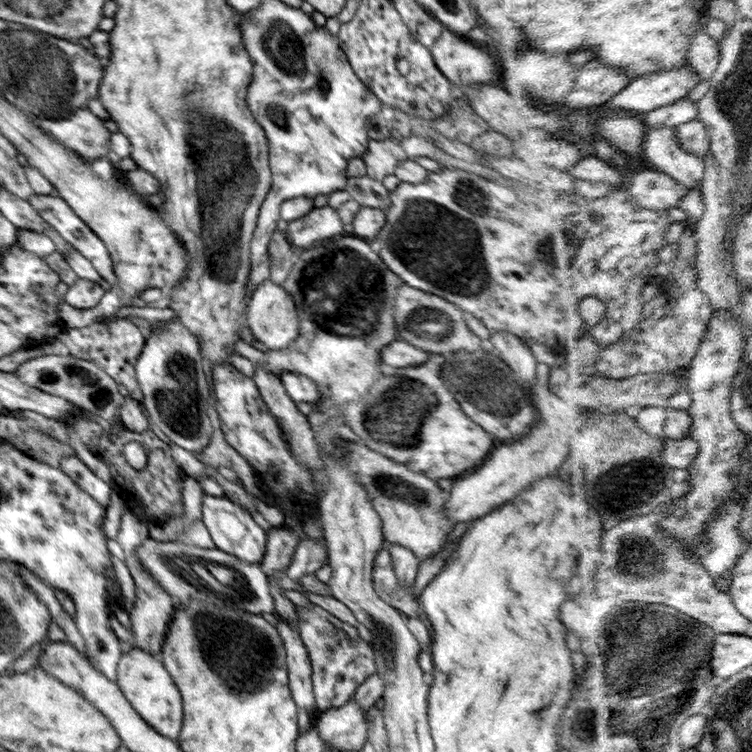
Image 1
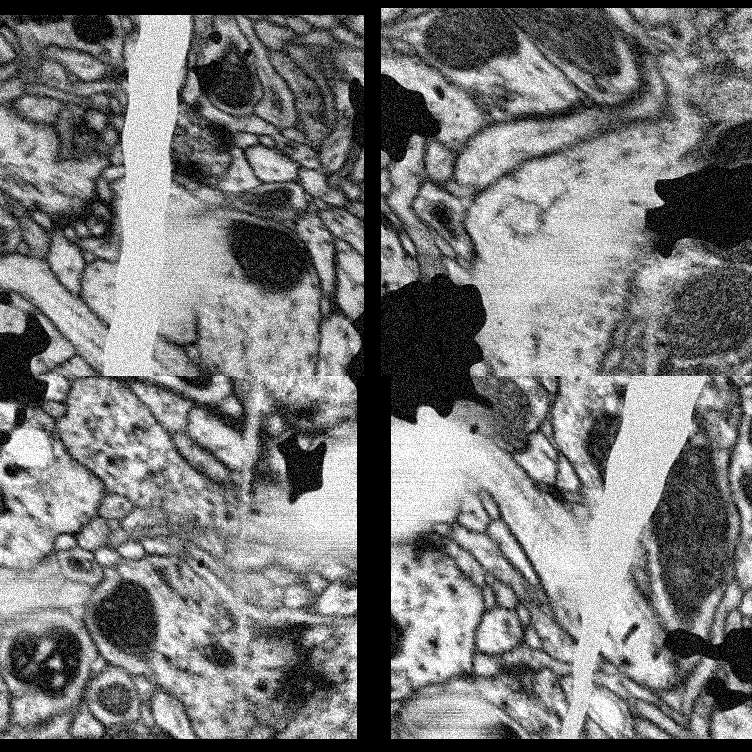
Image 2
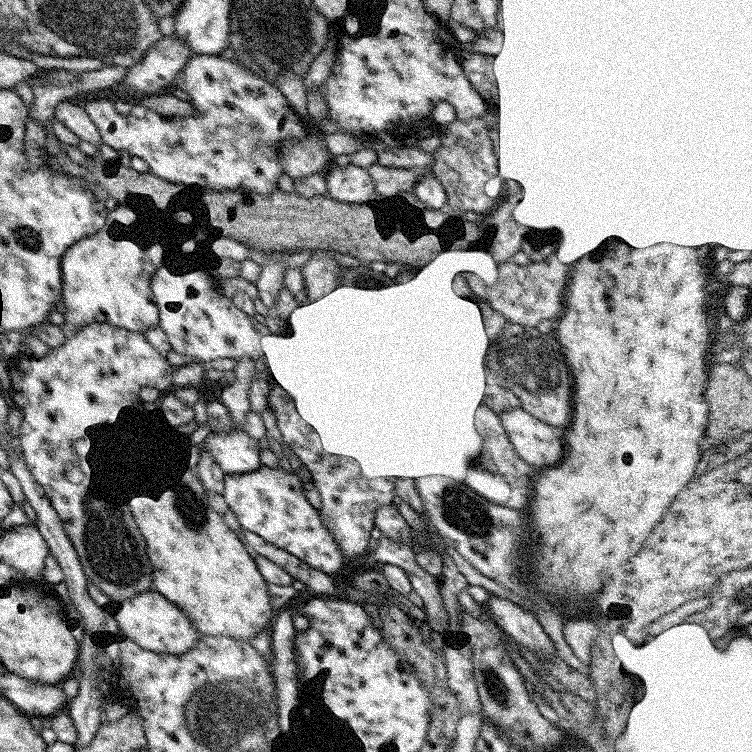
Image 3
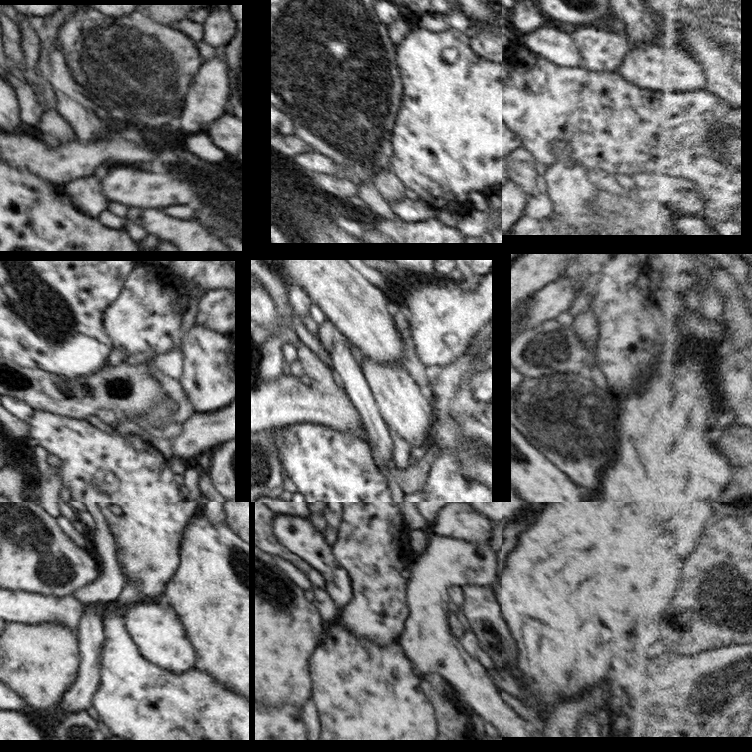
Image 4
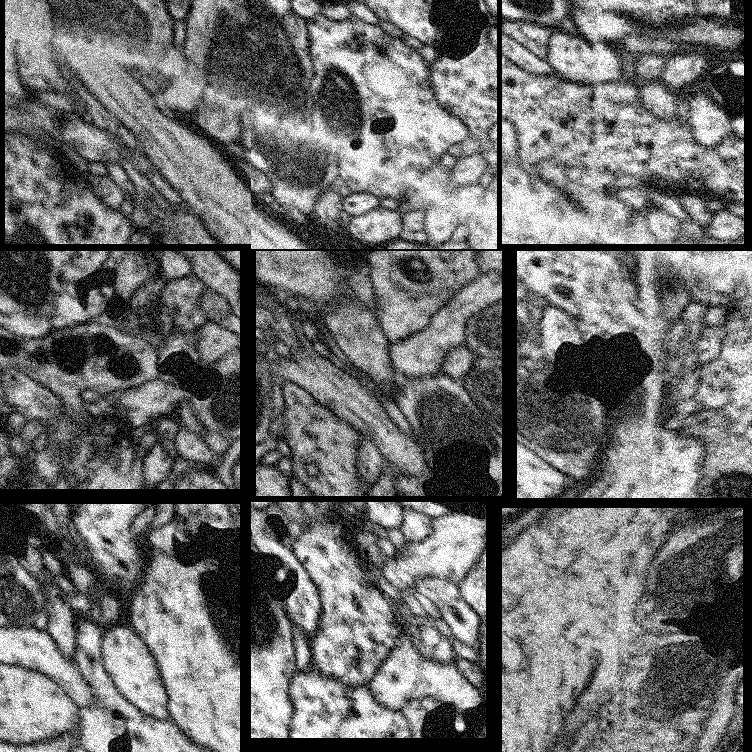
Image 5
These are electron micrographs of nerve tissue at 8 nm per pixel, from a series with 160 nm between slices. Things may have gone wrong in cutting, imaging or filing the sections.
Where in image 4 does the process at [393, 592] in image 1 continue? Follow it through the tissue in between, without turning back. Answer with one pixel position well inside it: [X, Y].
[489, 622]

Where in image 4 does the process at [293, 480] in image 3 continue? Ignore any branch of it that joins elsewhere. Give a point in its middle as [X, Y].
[299, 534]

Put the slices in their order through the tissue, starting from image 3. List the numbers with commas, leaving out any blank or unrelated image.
3, 4, 5, 2, 1

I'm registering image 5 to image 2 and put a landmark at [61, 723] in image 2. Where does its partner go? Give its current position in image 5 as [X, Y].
[429, 355]

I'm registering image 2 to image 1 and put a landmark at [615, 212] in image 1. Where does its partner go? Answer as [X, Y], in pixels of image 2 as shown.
[297, 616]

